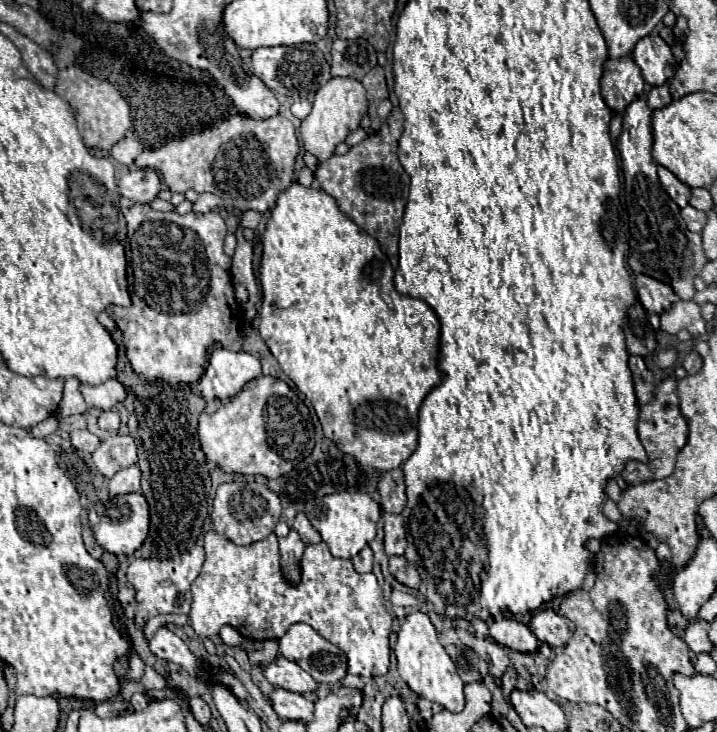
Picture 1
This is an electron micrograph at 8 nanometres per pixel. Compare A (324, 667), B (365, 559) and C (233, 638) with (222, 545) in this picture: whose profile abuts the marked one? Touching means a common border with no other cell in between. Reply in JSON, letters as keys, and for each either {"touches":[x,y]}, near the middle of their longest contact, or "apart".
{"A":{"touches":[322,636]},"B":{"touches":[353,566]},"C":{"touches":[233,627]}}

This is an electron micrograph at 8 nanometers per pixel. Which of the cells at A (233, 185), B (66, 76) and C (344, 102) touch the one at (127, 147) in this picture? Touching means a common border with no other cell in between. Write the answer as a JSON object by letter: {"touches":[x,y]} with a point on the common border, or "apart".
{"A":{"touches":[137,157]},"B":{"touches":[115,143]},"C":"apart"}

